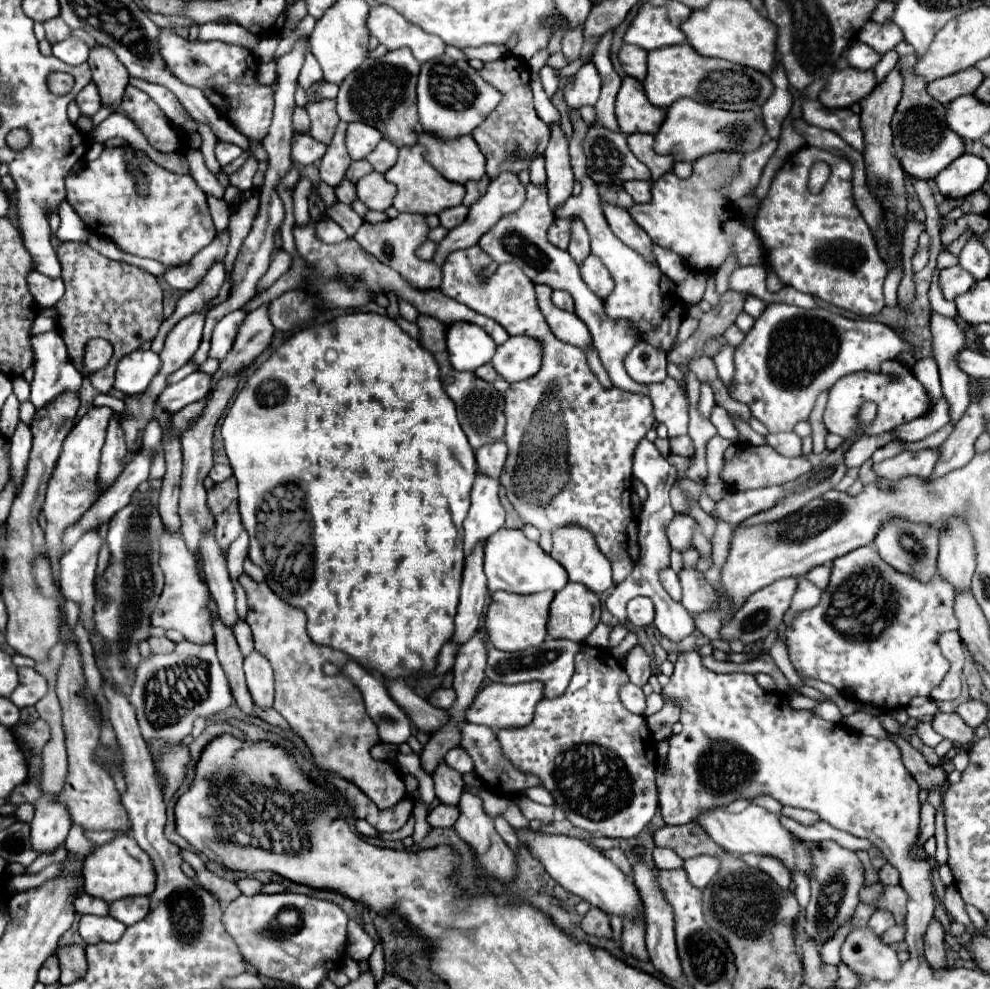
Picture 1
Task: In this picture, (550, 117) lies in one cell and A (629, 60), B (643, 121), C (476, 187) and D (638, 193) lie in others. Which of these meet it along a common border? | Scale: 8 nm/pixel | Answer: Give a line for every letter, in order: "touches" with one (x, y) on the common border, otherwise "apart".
A: apart
B: apart
C: apart
D: apart

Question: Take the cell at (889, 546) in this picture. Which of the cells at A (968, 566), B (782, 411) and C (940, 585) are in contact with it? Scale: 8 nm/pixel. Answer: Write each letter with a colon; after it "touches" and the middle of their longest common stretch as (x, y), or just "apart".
A: touches (937, 554)
B: apart
C: touches (899, 571)

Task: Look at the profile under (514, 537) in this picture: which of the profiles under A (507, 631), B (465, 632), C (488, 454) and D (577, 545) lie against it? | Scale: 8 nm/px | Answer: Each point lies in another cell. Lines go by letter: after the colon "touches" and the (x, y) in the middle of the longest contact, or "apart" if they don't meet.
A: touches (522, 594)
B: touches (483, 568)
C: apart
D: touches (562, 566)

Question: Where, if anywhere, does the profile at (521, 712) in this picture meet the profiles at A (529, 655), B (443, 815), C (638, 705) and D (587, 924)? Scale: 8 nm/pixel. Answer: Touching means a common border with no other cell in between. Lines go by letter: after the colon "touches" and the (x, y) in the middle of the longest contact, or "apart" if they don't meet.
A: touches (522, 682)
B: apart
C: apart
D: apart

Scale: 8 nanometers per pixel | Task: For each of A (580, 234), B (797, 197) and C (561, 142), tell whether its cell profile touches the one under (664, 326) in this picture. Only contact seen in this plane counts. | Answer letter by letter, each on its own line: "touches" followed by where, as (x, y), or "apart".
A: touches (586, 231)
B: apart
C: touches (569, 160)

